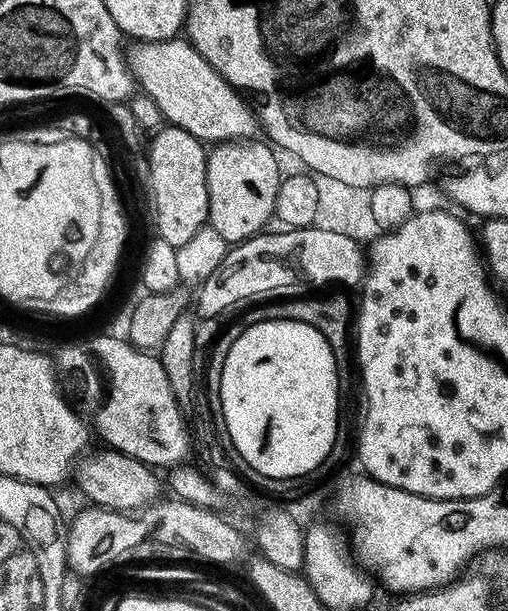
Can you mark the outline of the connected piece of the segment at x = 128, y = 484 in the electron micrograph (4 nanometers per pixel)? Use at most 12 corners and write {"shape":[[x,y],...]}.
{"shape":[[113,448],[87,451],[73,480],[94,506],[132,512],[163,483]]}

